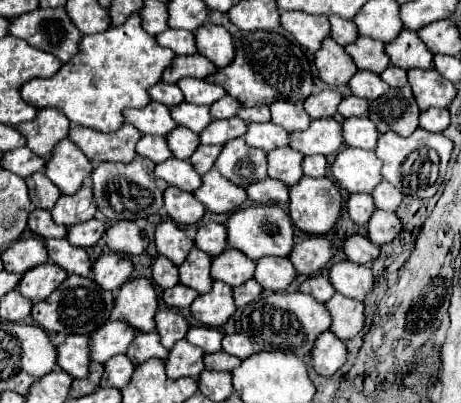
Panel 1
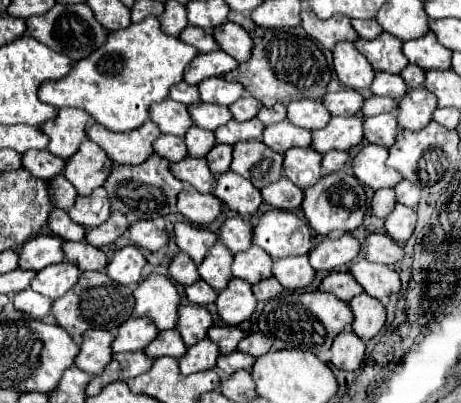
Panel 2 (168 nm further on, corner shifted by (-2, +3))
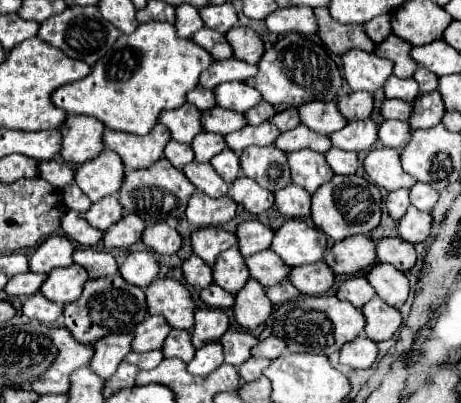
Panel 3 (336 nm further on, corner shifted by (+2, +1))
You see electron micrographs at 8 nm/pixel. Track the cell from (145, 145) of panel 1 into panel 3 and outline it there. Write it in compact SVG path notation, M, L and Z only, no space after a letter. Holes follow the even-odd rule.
M169 141L165 145L165 157L177 167L177 169L183 169L187 163L193 161L193 151L189 145L183 145L183 143L177 143L177 141Z

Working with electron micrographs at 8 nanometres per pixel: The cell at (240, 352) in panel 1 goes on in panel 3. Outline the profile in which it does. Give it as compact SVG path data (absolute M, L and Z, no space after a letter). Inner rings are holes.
M267 337L267 339L259 341L255 345L255 349L251 349L251 355L267 357L267 359L277 359L283 351L285 351L285 343L283 341L279 341L277 337Z

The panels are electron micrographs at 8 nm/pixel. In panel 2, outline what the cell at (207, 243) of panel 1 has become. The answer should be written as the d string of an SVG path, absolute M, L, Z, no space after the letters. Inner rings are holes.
M243 217L227 219L219 229L219 237L233 253L247 251L253 245L253 223Z

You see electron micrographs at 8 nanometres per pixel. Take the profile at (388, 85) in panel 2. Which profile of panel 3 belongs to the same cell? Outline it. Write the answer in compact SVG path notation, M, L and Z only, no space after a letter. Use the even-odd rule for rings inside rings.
M391 75L385 85L383 85L385 97L395 97L407 103L413 103L413 99L419 95L419 87L415 79L399 79L395 75Z

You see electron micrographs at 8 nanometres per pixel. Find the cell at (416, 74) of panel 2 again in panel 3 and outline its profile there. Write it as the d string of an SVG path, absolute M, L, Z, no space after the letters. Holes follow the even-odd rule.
M419 67L413 75L413 79L419 83L419 89L423 89L423 93L431 93L437 89L437 75L427 71L425 67Z

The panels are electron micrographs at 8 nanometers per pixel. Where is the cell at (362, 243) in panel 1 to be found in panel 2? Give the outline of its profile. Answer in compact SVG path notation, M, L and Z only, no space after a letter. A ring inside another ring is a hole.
M371 233L367 237L367 259L383 265L397 265L405 259L403 247L385 233Z

